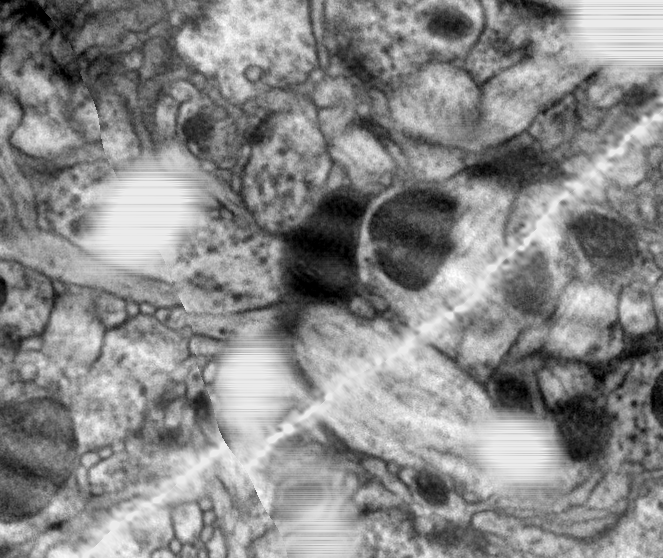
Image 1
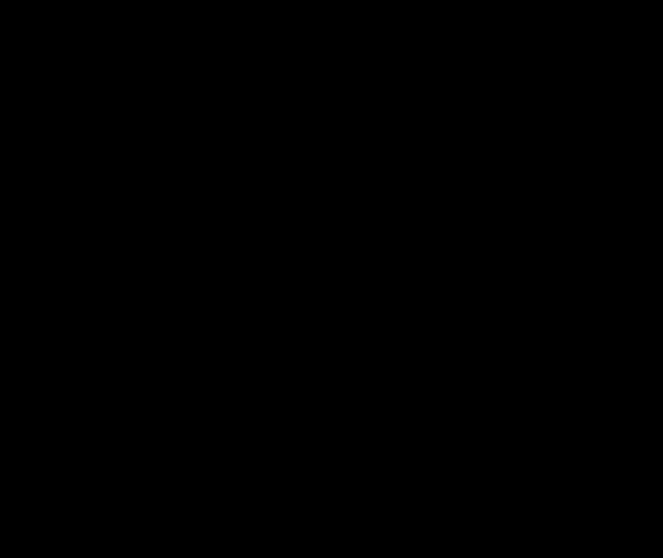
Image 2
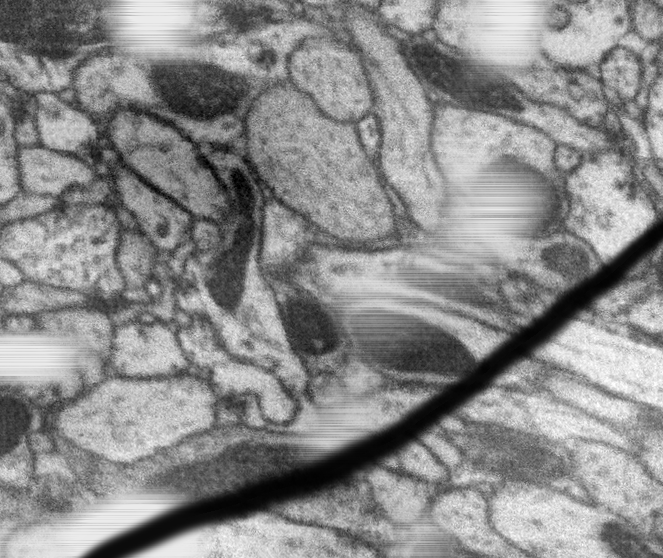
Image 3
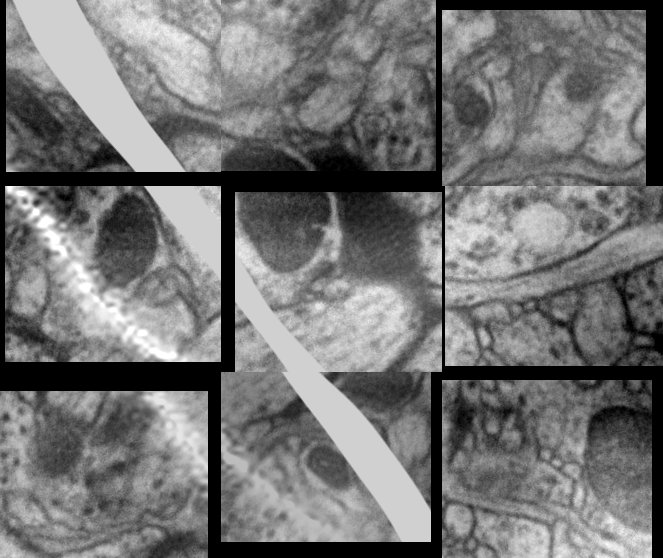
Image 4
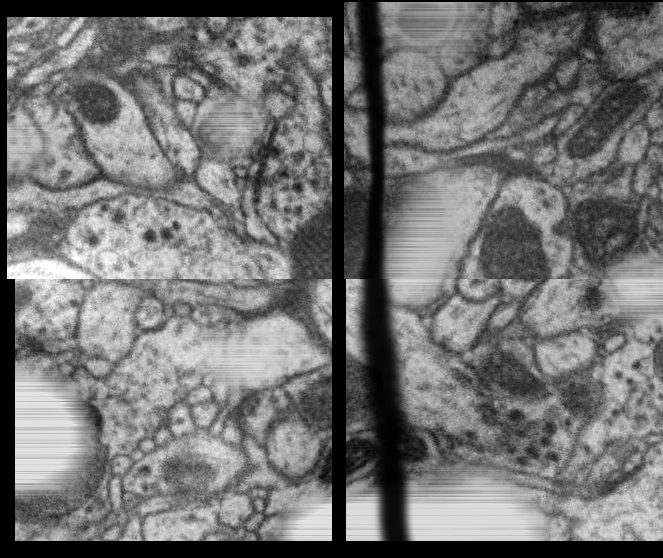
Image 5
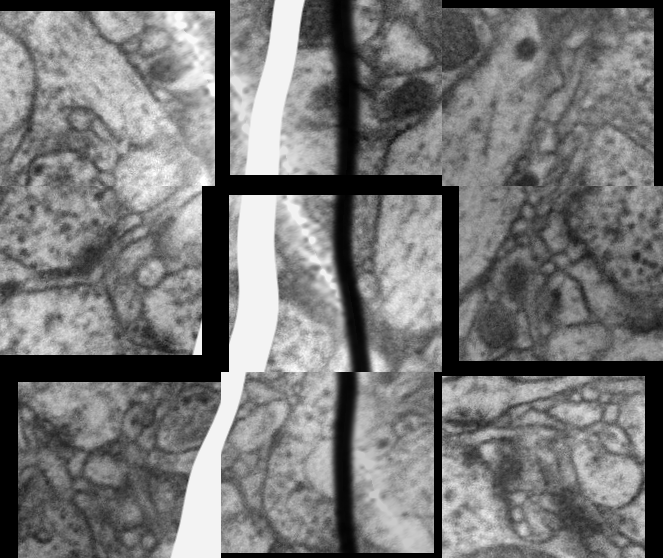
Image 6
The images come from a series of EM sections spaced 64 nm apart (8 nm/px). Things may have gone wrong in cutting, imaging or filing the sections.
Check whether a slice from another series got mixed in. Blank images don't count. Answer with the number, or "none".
3

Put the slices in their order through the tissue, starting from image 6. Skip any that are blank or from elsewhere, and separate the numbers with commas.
6, 1, 4, 5

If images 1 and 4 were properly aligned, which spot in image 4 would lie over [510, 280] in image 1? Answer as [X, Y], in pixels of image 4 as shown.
[136, 251]

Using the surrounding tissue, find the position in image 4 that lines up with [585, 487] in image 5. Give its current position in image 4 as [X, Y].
[56, 542]

